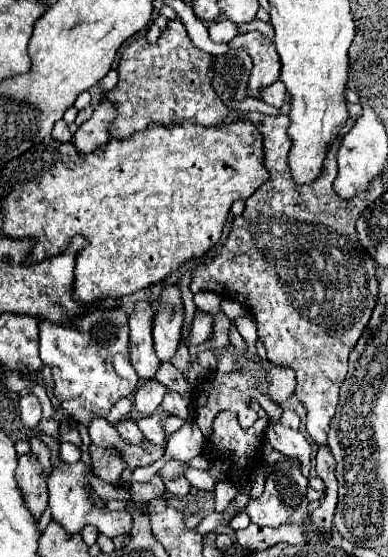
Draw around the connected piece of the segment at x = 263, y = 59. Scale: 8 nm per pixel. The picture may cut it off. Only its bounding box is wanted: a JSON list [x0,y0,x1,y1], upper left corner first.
[230,32,280,98]

